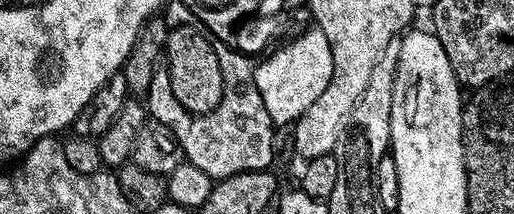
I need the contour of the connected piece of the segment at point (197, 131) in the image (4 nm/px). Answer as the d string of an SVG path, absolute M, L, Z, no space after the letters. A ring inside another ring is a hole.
M210 39L210 44L213 50L215 50L215 68L219 73L219 80L221 76L221 93L220 90L216 93L215 99L217 105L209 113L192 113L191 110L185 109L179 104L179 100L175 98L175 93L171 88L171 82L169 77L164 71L159 70L155 74L155 78L151 82L147 93L147 112L154 120L158 120L163 126L167 126L173 131L173 137L179 142L181 147L181 155L191 166L199 166L199 170L203 170L203 174L207 174L215 182L218 180L226 180L228 176L234 176L235 174L243 174L244 172L264 172L270 167L269 163L273 160L273 131L275 131L275 125L271 117L268 116L267 107L263 104L263 98L260 97L259 90L256 89L256 84L253 81L254 65L249 64L250 57L245 54L238 54L228 45L224 44L221 40Z

